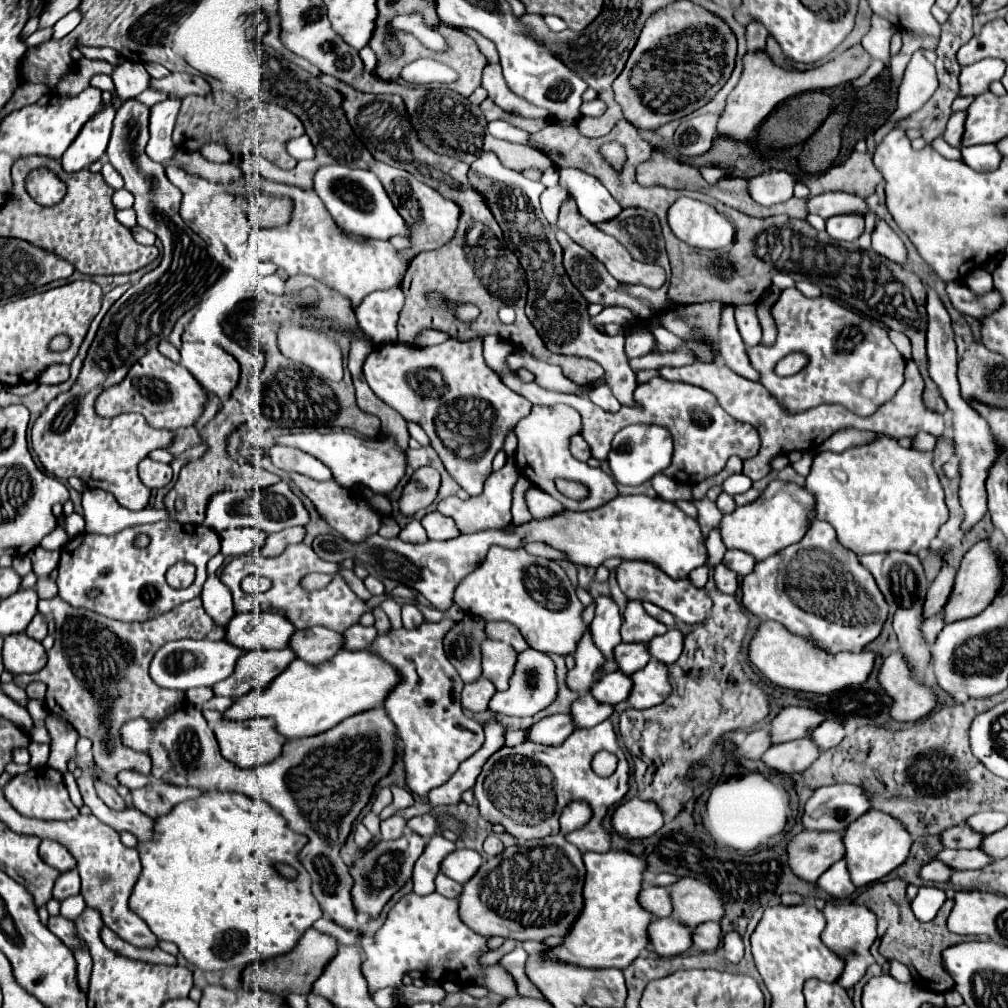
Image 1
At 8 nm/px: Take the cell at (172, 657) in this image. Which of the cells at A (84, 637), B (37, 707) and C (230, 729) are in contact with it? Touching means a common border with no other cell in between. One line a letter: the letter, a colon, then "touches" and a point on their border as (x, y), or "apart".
A: touches (151, 676)
B: apart
C: apart

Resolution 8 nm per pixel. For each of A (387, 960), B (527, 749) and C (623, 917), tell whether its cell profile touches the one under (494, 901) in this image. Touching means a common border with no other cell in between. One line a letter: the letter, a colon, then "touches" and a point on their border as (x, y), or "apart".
A: touches (468, 925)
B: touches (539, 838)
C: touches (582, 895)

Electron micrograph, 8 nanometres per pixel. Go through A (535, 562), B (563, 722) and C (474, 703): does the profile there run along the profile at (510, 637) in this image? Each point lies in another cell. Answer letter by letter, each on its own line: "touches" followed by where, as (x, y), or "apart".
A: touches (514, 626)
B: apart
C: apart

